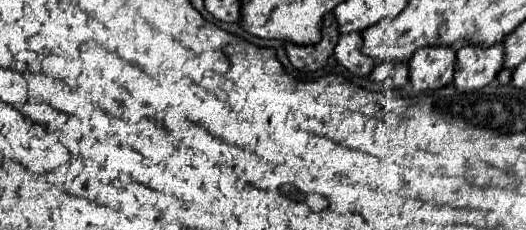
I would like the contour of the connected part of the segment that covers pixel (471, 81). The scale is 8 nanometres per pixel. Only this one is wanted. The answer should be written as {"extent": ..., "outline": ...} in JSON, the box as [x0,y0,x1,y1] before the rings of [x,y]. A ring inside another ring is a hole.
{"extent":[455,44,503,92],"outline":[[[493,44],[489,48],[465,46],[457,50],[455,62],[455,88],[471,92],[487,86],[503,68],[503,46]]]}

